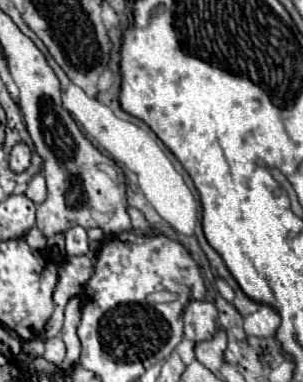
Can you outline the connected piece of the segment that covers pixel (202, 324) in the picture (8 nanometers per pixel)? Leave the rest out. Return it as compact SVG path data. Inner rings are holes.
M191 301L183 313L185 337L193 343L209 341L217 331L217 307L211 301Z

